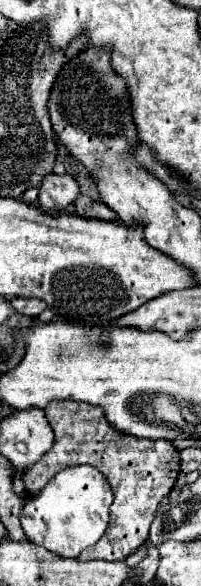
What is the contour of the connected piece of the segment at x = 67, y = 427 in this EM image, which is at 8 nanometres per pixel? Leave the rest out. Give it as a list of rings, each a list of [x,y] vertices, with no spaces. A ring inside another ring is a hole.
[[[54,400],[44,412],[50,426],[54,428],[56,442],[42,456],[42,460],[34,464],[34,468],[24,472],[26,492],[30,496],[38,494],[56,472],[68,466],[76,466],[78,462],[98,468],[110,482],[116,502],[112,502],[110,522],[104,536],[98,540],[98,544],[90,546],[90,550],[84,550],[78,560],[124,562],[138,546],[144,544],[146,532],[154,518],[154,510],[174,488],[180,474],[180,452],[168,440],[142,440],[112,430],[102,414],[102,408],[98,406]]]

